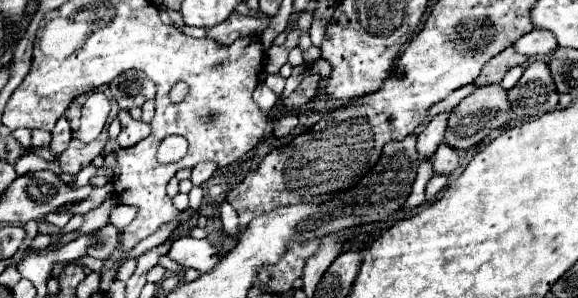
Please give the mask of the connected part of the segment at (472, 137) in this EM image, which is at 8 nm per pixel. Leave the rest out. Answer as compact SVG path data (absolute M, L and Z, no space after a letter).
M484 85L478 87L472 95L462 99L454 109L452 117L448 121L448 137L444 141L456 149L468 149L476 143L480 143L490 131L506 127L510 121L510 101L508 93L502 89L502 85Z

